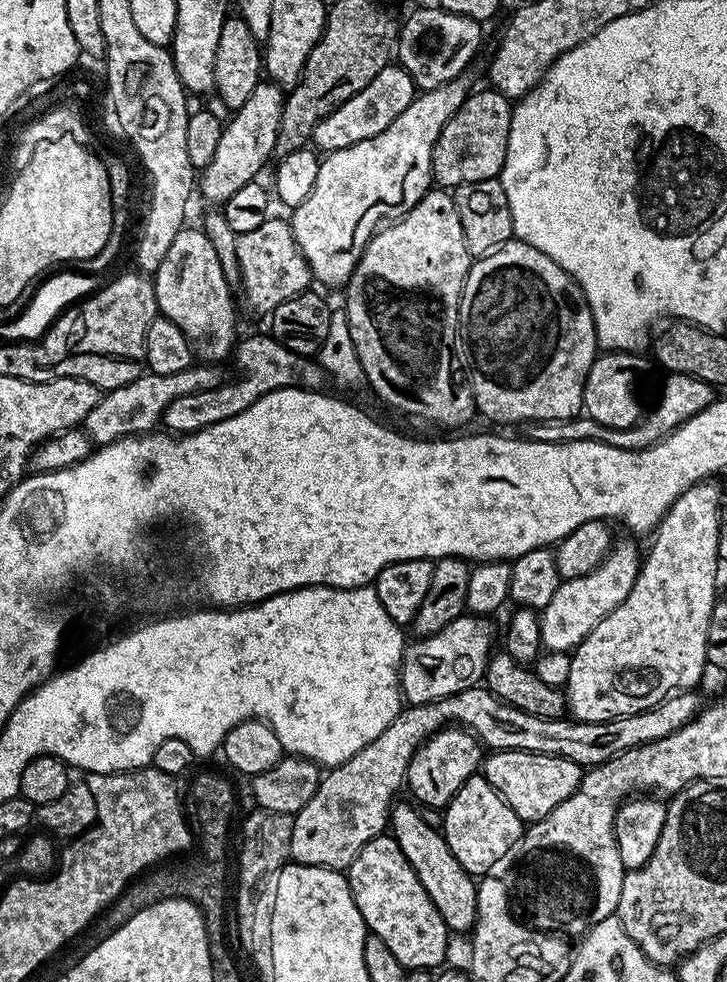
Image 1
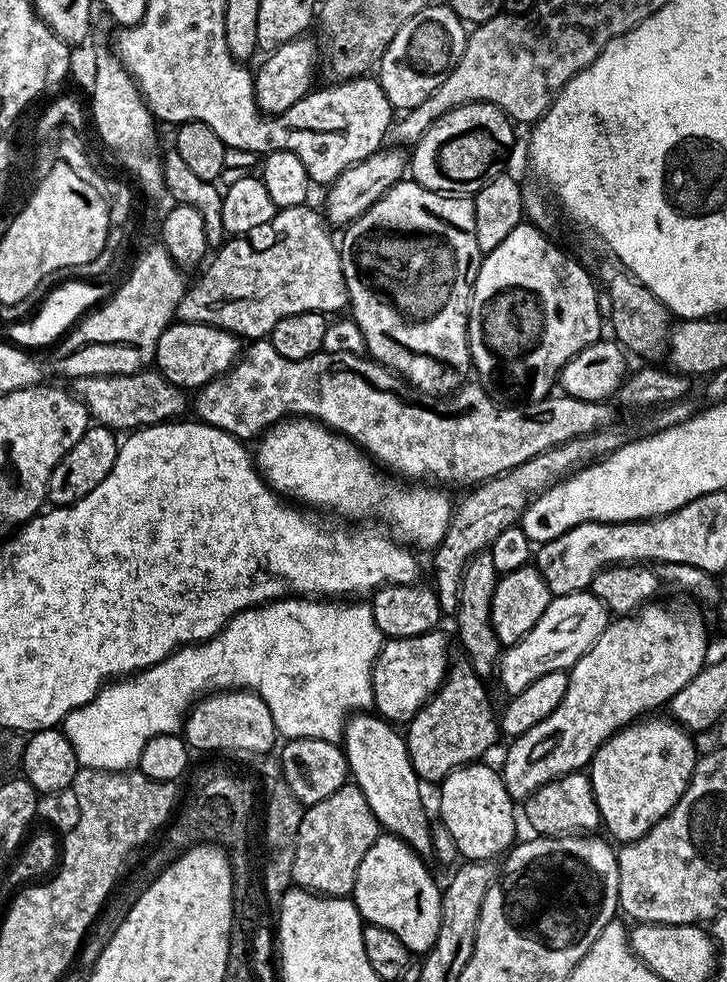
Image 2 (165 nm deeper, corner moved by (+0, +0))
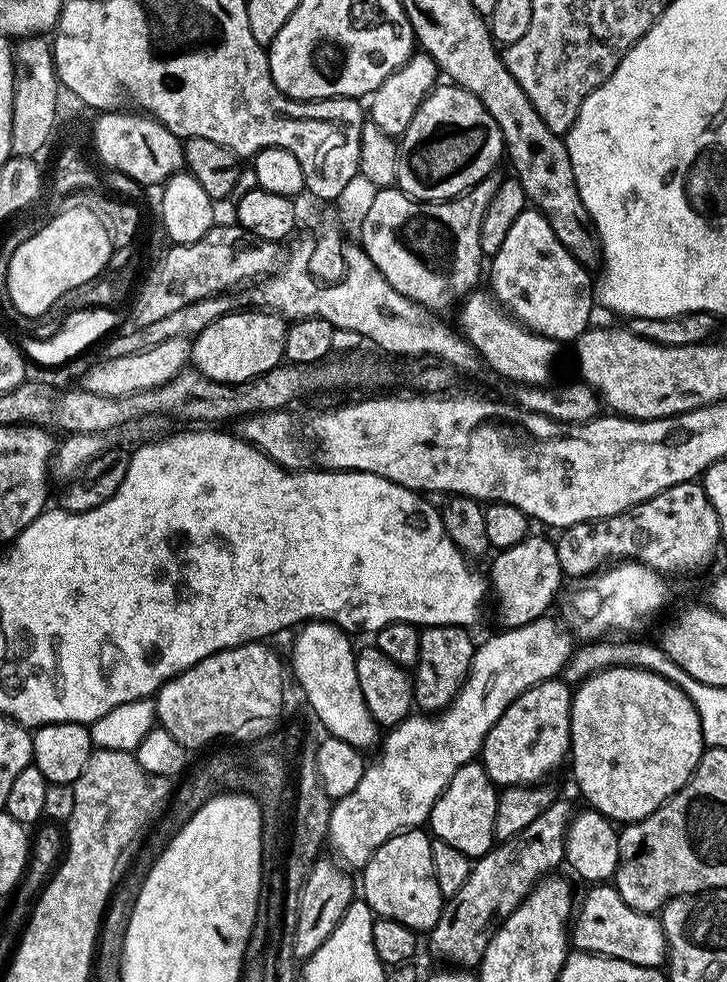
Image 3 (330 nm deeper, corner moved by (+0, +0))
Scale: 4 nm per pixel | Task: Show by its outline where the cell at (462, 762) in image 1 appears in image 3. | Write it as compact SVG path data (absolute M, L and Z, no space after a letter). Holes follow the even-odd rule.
M429 624L421 631L418 662L412 676L412 699L421 713L443 712L460 693L460 687L472 669L472 659L477 650L468 632L471 631L459 624Z

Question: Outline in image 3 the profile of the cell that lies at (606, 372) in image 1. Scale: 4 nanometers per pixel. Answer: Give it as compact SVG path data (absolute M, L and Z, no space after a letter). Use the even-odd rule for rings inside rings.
M473 290L464 297L460 308L459 331L474 346L485 365L500 376L517 384L548 386L557 379L564 364L565 345L537 332L531 332L525 324L509 314L487 291Z

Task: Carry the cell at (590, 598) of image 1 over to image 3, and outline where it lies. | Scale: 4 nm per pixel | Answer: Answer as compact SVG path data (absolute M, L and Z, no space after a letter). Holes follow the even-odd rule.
M541 618L526 626L500 630L497 636L490 637L484 645L481 643L477 647L466 682L443 712L437 712L435 715L410 714L399 724L393 724L387 729L379 749L380 757L365 767L362 782L358 782L358 786L354 786L350 794L332 805L327 843L330 848L332 844L333 850L337 852L335 855L349 869L363 869L369 858L378 850L378 846L382 846L382 842L386 842L391 836L427 825L434 802L442 794L450 778L454 778L454 774L463 764L473 763L481 755L484 739L494 722L498 722L498 718L502 718L502 714L526 690L543 680L555 680L563 673L566 662L572 657L574 637L571 631L548 619Z

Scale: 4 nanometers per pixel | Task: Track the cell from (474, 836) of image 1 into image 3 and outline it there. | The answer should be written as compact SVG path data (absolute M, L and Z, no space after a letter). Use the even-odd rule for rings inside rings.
M483 763L463 764L454 778L450 778L428 815L431 835L442 842L450 842L450 846L462 850L467 856L479 858L486 855L494 846L497 795L497 785L486 774Z

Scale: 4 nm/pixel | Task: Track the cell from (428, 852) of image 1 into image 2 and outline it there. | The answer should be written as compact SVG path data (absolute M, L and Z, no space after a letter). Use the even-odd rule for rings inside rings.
M354 714L344 725L342 747L344 755L348 757L348 771L351 779L360 787L366 802L370 802L370 810L374 818L380 823L385 833L406 841L421 858L433 855L432 851L432 824L428 820L428 812L424 809L424 796L420 793L422 781L417 776L414 766L408 757L408 742L403 735L395 732L389 721L376 714Z

